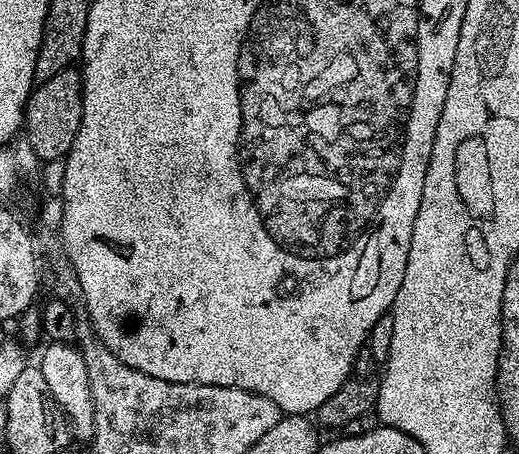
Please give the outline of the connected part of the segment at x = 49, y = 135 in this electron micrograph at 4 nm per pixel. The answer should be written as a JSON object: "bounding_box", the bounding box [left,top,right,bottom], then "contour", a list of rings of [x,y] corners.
{"bounding_box":[24,68,82,163],"contour":[[[71,68],[56,72],[52,80],[37,83],[30,91],[24,115],[24,138],[41,163],[61,161],[75,142],[82,119],[82,72]]]}

